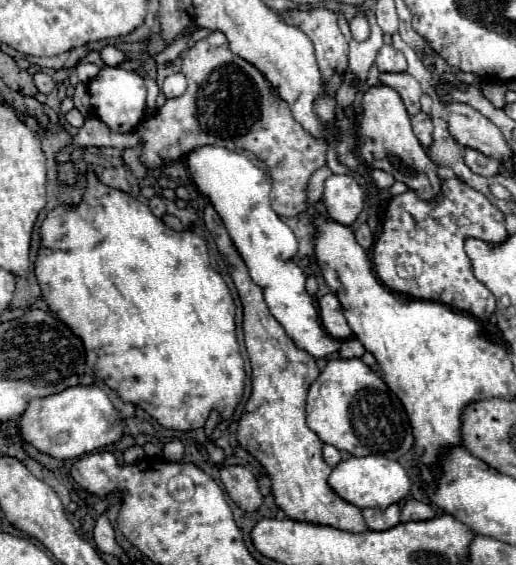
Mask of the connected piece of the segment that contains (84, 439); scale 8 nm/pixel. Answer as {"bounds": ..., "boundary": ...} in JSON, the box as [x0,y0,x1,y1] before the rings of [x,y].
{"bounds":[17,385,123,459],"boundary":[[[83,385],[67,387],[67,391],[61,391],[59,395],[31,399],[25,413],[17,419],[17,427],[27,443],[55,459],[75,459],[99,447],[107,447],[121,439],[123,429],[119,415],[105,391]]]}

